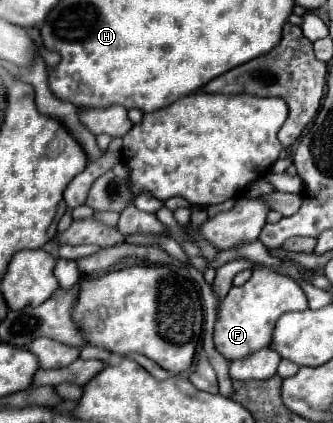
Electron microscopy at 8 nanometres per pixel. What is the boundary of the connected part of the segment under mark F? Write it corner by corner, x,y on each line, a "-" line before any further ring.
257,268
243,286
233,286
219,306
213,342
215,350
229,362
251,356
255,350
269,346
271,332
281,314
293,310
307,310
307,296
301,286
289,278
273,272
271,268

